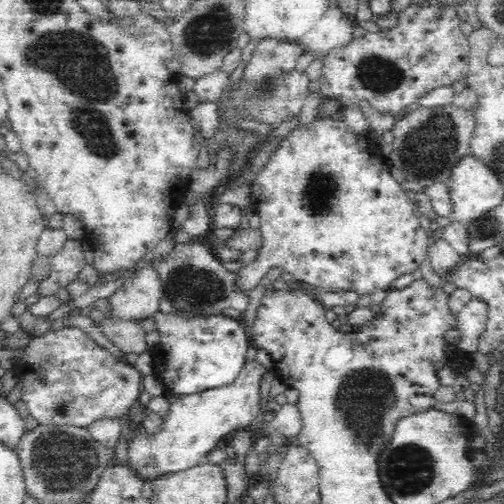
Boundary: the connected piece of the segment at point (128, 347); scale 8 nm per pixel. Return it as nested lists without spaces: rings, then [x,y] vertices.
[[[104,319],[100,328],[114,342],[115,346],[126,354],[128,359],[152,351],[146,342],[146,332],[139,321],[118,320],[118,322],[112,322]]]

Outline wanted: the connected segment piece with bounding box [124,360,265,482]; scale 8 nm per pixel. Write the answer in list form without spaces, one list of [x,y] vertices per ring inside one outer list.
[[[255,360],[246,361],[240,367],[234,380],[228,384],[194,392],[174,391],[170,393],[166,389],[162,396],[162,399],[166,400],[166,412],[164,412],[158,428],[152,432],[149,427],[140,428],[130,436],[128,460],[124,463],[126,469],[144,482],[197,466],[226,434],[238,429],[249,428],[259,420],[259,380],[264,370],[265,368]]]

